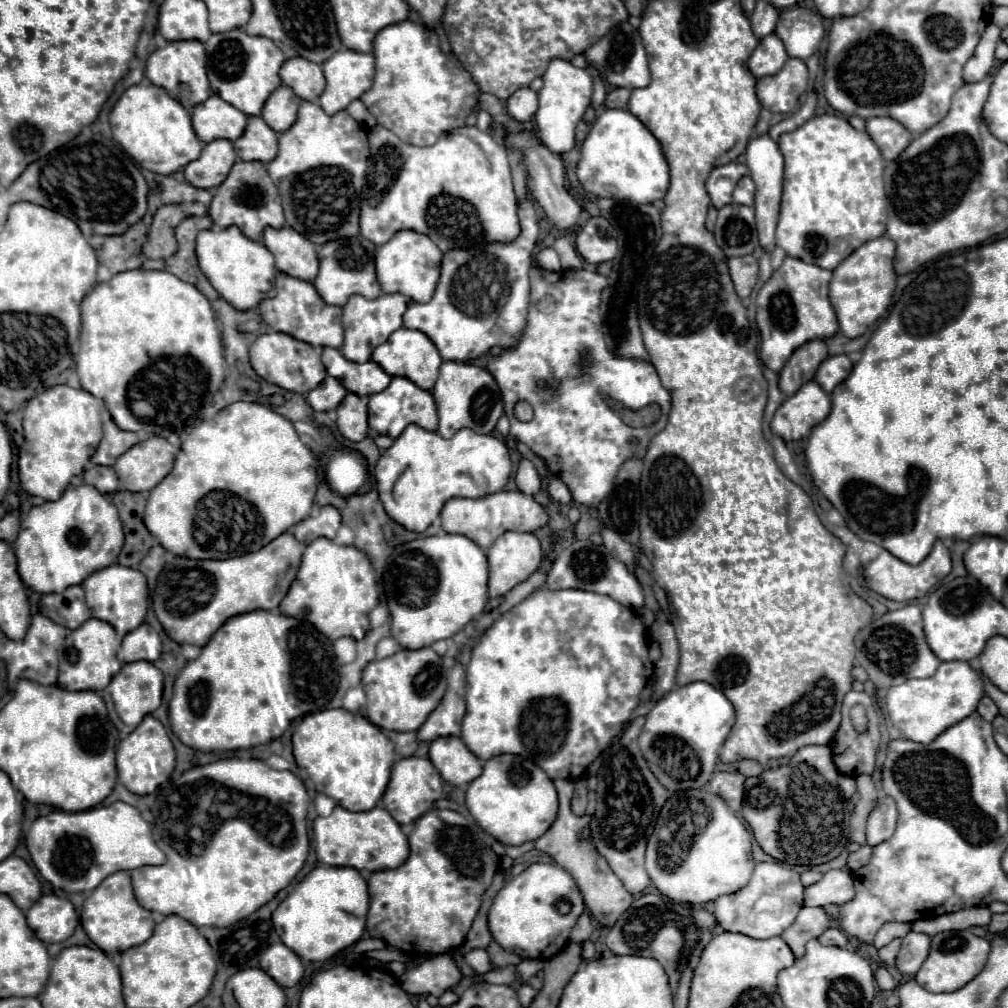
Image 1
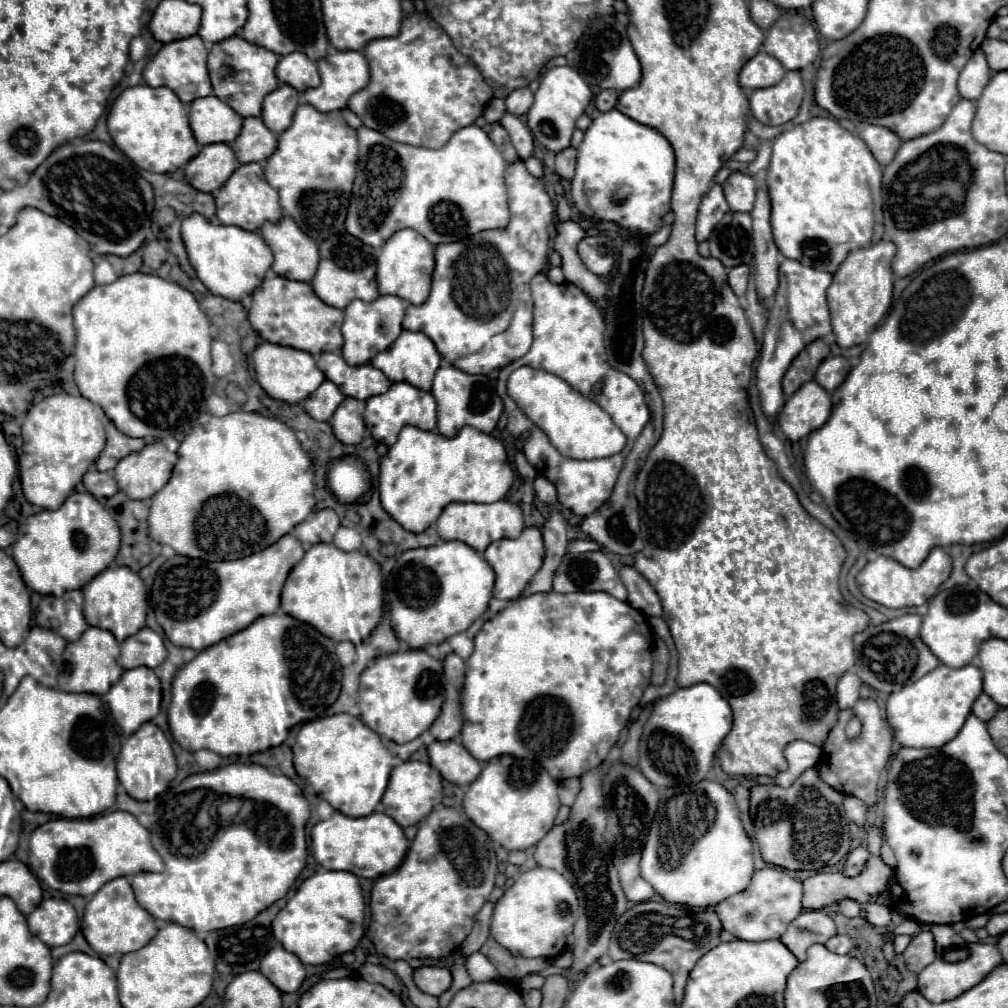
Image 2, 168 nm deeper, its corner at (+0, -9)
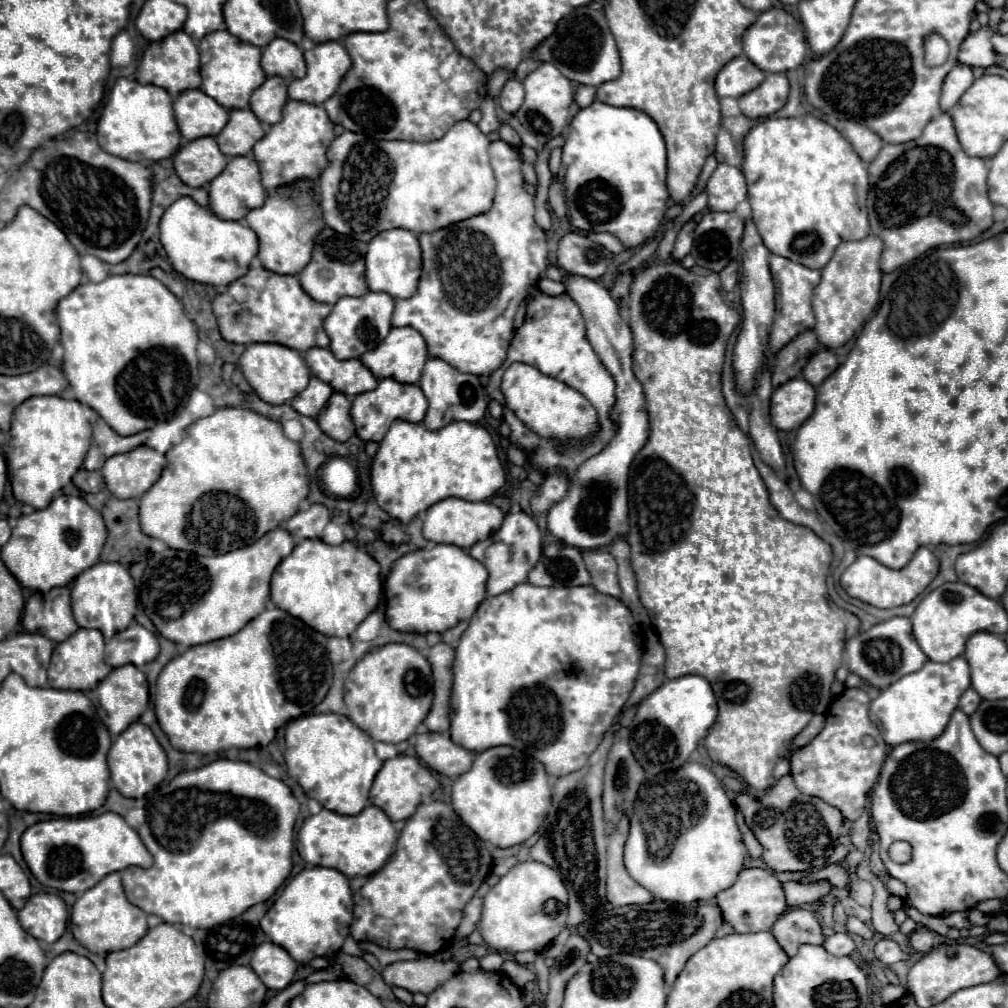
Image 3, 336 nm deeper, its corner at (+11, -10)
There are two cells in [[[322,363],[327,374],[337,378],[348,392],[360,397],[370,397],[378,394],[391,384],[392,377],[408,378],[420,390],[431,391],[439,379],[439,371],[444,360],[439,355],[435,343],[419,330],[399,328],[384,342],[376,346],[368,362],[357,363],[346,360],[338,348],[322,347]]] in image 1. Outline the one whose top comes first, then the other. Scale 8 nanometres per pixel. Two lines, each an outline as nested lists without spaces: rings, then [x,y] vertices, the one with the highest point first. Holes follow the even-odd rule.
[[[406,327],[399,328],[384,342],[376,346],[370,359],[381,366],[391,377],[408,378],[417,385],[420,390],[431,391],[435,382],[439,379],[439,371],[444,360],[439,355],[435,343],[419,330],[410,330]]]
[[[338,348],[321,349],[322,363],[327,374],[337,378],[348,392],[360,397],[370,397],[391,384],[392,377],[371,359],[363,363],[350,362]]]

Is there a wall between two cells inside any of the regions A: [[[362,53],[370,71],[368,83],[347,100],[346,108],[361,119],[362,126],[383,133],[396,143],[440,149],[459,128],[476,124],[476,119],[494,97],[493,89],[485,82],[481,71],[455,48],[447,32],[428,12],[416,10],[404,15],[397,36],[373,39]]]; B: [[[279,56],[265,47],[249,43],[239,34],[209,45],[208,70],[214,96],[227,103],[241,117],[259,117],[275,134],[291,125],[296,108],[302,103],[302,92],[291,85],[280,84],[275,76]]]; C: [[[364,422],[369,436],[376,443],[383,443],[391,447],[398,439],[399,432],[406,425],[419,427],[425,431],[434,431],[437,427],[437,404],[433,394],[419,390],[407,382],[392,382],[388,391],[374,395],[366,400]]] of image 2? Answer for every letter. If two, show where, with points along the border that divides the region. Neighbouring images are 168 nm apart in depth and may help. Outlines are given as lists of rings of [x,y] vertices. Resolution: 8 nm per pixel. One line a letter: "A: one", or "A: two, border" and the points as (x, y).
A: one
B: two, border (280, 84), (262, 99), (261, 115)
C: one

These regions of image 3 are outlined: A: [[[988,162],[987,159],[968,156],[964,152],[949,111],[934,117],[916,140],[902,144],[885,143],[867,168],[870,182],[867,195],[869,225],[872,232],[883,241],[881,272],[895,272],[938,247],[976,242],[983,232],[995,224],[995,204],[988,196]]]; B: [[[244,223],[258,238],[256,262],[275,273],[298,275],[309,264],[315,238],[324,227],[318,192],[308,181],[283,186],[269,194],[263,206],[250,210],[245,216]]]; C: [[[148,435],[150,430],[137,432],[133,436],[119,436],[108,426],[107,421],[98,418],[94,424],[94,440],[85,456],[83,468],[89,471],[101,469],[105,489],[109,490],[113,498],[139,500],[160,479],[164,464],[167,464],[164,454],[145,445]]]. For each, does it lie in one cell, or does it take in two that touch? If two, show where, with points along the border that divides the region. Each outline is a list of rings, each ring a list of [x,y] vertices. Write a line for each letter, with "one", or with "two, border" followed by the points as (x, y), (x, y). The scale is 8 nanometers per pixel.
A: one
B: one
C: two, border (144, 445), (142, 444), (125, 452), (112, 455), (101, 468)

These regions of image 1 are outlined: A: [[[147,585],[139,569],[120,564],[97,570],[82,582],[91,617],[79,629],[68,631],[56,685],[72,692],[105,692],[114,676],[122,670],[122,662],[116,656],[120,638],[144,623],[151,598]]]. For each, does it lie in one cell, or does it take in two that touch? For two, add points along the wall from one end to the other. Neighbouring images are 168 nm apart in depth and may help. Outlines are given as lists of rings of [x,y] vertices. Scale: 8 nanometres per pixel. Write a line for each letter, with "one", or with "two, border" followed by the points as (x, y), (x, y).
A: two, border (91, 617), (94, 616), (106, 621), (119, 638)

